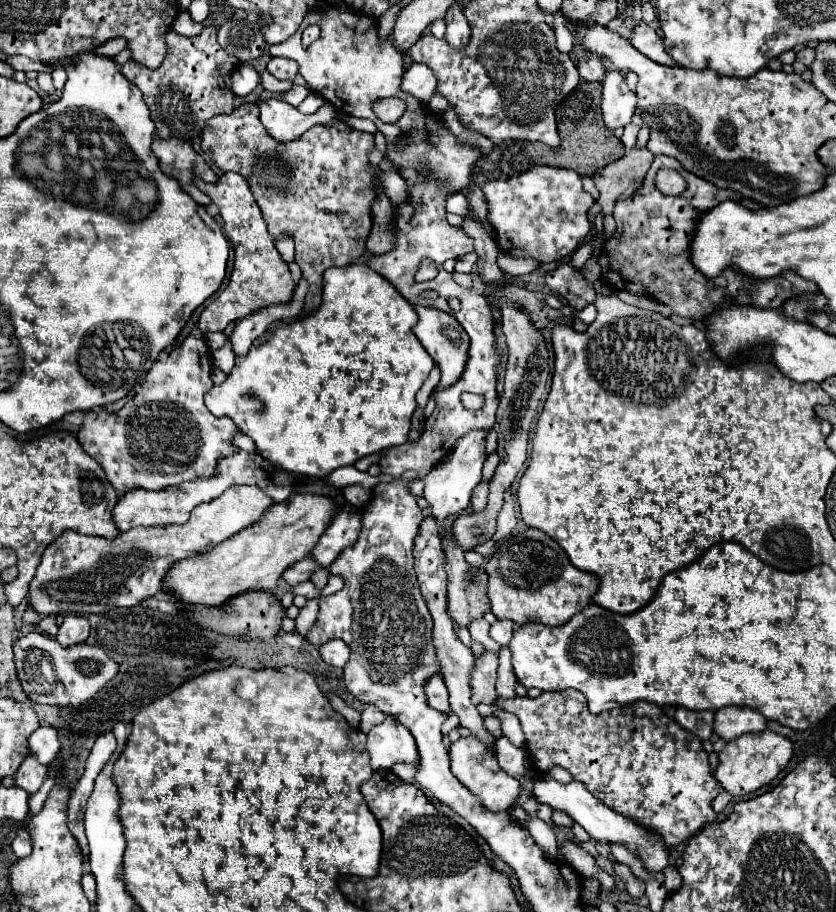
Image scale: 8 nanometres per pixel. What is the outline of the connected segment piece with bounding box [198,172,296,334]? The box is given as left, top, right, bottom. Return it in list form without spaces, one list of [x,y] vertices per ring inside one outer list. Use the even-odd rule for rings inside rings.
[[[226,172],[220,176],[216,186],[208,186],[206,192],[210,194],[212,202],[220,208],[224,232],[234,246],[234,270],[228,286],[218,294],[218,298],[214,298],[214,302],[200,316],[198,328],[204,334],[222,332],[230,322],[236,322],[260,308],[272,304],[286,304],[292,300],[296,288],[288,264],[274,248],[274,240],[266,230],[266,222],[250,192],[248,180],[238,172]]]

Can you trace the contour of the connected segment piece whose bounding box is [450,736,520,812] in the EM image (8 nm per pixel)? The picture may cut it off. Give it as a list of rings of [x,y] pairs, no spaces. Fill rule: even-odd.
[[[470,736],[470,738],[460,738],[456,742],[450,744],[450,758],[452,758],[452,774],[472,792],[476,794],[484,806],[492,812],[506,812],[510,810],[520,794],[520,782],[506,774],[500,766],[498,760],[492,752],[492,748],[484,746],[484,742],[480,742],[478,738]]]

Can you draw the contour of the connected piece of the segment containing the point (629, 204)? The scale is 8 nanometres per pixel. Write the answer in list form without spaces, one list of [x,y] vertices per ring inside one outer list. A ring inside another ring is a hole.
[[[656,156],[642,188],[632,194],[630,198],[620,198],[616,202],[616,230],[614,234],[604,242],[604,252],[598,258],[602,280],[614,286],[616,290],[626,290],[632,294],[648,296],[662,300],[666,306],[672,308],[674,314],[702,320],[706,314],[721,306],[726,296],[734,298],[738,304],[756,304],[758,308],[780,308],[786,300],[798,298],[804,292],[820,294],[818,286],[810,280],[800,278],[794,272],[784,272],[776,278],[750,278],[748,274],[742,274],[738,268],[728,266],[726,272],[722,272],[720,278],[706,280],[700,270],[694,268],[690,260],[690,244],[696,230],[696,220],[714,208],[716,204],[734,198],[732,190],[720,190],[712,186],[710,182],[690,174],[682,168],[682,164],[676,158],[670,156]],[[660,168],[674,168],[678,170],[686,182],[688,188],[680,196],[664,196],[654,186],[654,176]]]

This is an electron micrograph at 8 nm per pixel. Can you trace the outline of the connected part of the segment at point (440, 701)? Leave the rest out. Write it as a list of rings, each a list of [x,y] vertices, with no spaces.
[[[432,676],[426,684],[426,696],[428,696],[428,704],[432,708],[436,708],[438,712],[450,712],[450,702],[448,702],[448,690],[446,684],[440,676]]]

